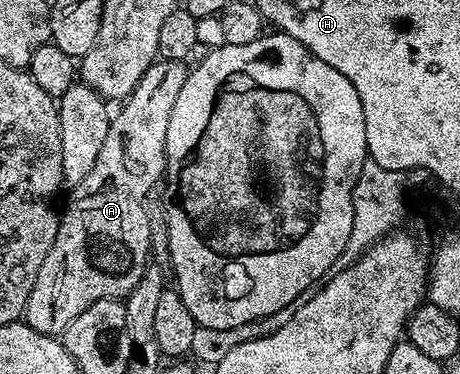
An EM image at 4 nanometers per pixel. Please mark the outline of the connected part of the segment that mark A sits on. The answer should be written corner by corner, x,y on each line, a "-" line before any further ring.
156,60
149,71
141,75
141,83
137,83
135,90
122,102
123,110
112,116
105,143
101,143
101,151
97,154
97,163
93,163
89,175
70,190
67,210
62,210
59,219
57,239
53,239
53,247
49,255
45,255
45,263
41,263
41,271
37,271
37,283
33,283
25,310
25,324
33,327
33,331
58,338
85,307
101,299
126,299
141,283
151,256
153,217
147,214
147,196
158,181
160,184
164,180
167,172
169,119
177,95
181,95
181,87
185,87
188,72
188,66
182,61

